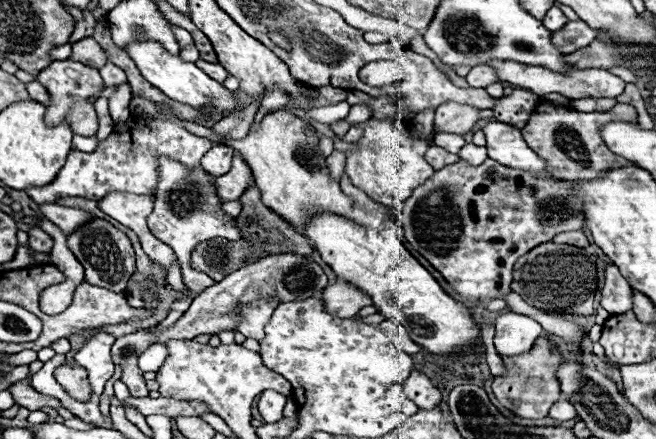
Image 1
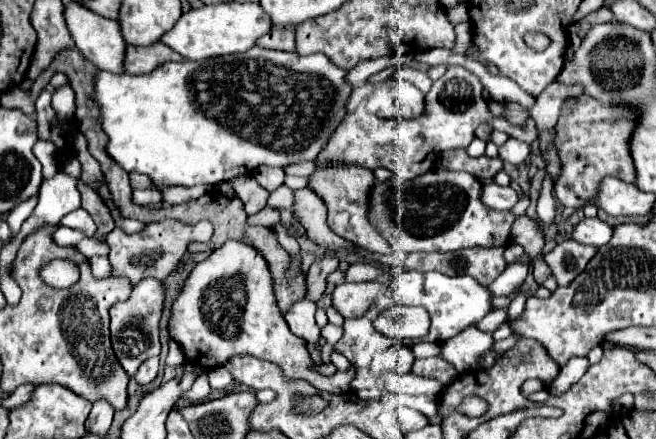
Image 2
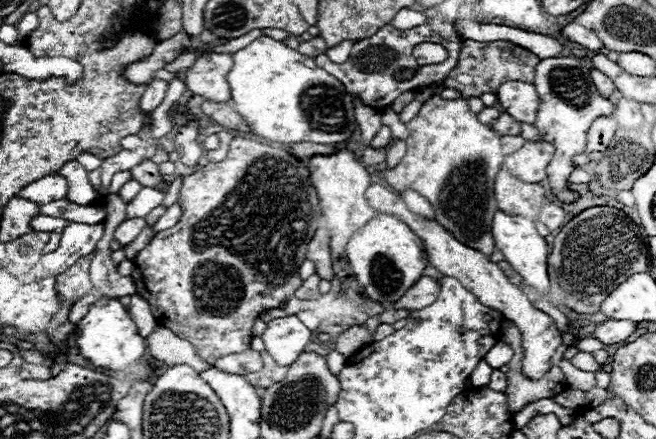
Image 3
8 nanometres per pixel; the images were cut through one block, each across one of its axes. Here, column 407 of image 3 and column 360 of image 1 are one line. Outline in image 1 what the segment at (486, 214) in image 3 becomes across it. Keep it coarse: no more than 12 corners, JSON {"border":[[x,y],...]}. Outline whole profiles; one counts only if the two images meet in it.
{"border":[[366,120],[346,174],[400,210],[434,174],[430,144],[394,120]]}

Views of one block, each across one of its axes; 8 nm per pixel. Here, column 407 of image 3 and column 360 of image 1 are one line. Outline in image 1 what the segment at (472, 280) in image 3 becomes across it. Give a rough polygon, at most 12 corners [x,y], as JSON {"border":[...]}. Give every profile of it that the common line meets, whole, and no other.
{"border":[[286,110],[242,140],[184,122],[238,150],[262,202],[300,234],[306,210],[372,224],[326,170],[322,136]]}

